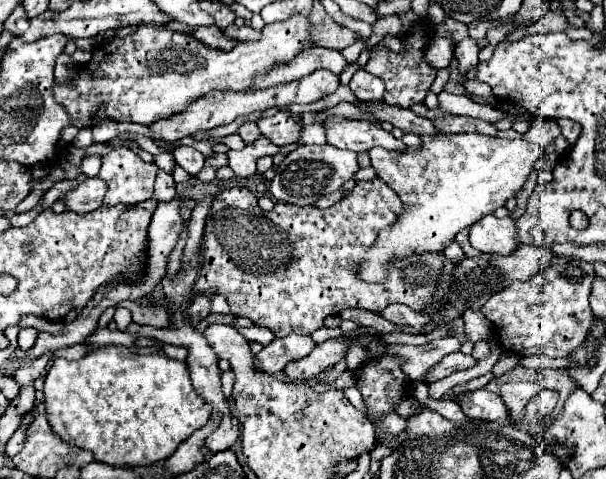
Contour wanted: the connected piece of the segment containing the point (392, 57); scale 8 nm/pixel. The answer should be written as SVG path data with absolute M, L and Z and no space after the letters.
M422 17L422 25L418 25L418 29L414 29L414 37L410 37L410 41L402 41L402 47L404 47L402 53L390 51L384 43L378 43L374 47L372 57L364 69L384 81L384 85L386 85L384 101L386 103L396 105L396 107L410 107L414 103L424 101L426 93L430 91L430 87L436 79L436 69L424 59L424 53L426 53L430 39L432 39L432 23L428 17Z

